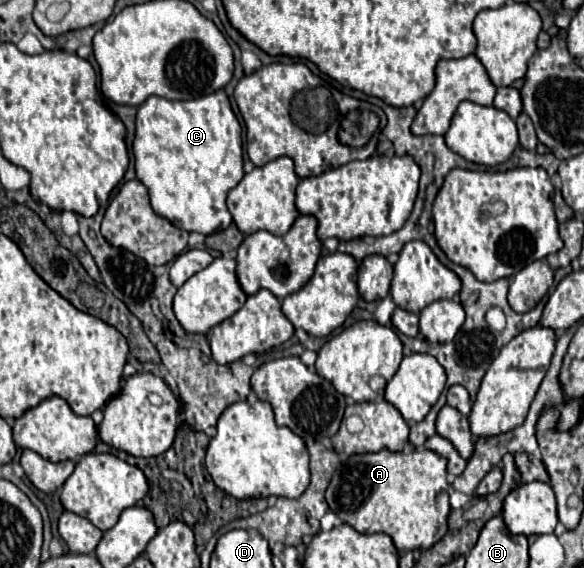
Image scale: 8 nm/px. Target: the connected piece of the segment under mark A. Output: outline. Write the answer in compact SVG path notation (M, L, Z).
M380 450L376 454L356 454L350 456L336 474L326 490L326 502L338 518L362 534L384 532L392 538L398 550L428 550L446 534L446 518L450 514L448 502L448 488L446 482L446 460L432 450L414 450L410 454L404 452L390 452Z

